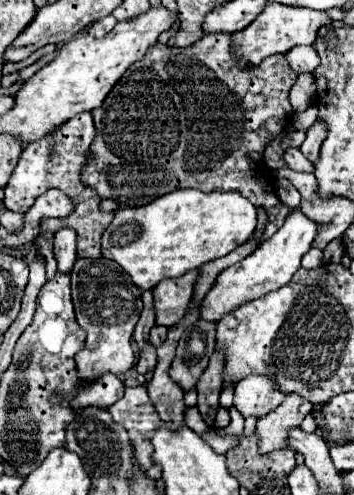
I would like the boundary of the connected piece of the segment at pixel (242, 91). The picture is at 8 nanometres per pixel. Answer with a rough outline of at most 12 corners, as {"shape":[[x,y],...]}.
{"shape":[[159,42],[91,112],[83,184],[121,208],[179,188],[265,208],[293,122],[283,54]]}

